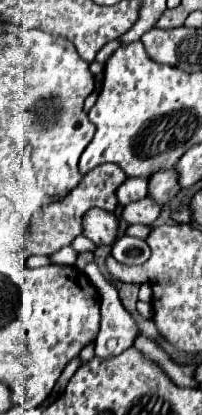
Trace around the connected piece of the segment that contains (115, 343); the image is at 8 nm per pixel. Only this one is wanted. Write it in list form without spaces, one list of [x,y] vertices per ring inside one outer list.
[[[91,262],[84,270],[91,284],[101,294],[101,330],[95,340],[95,356],[113,358],[131,348],[137,336],[137,322],[119,302],[117,290],[103,278],[99,268]]]

